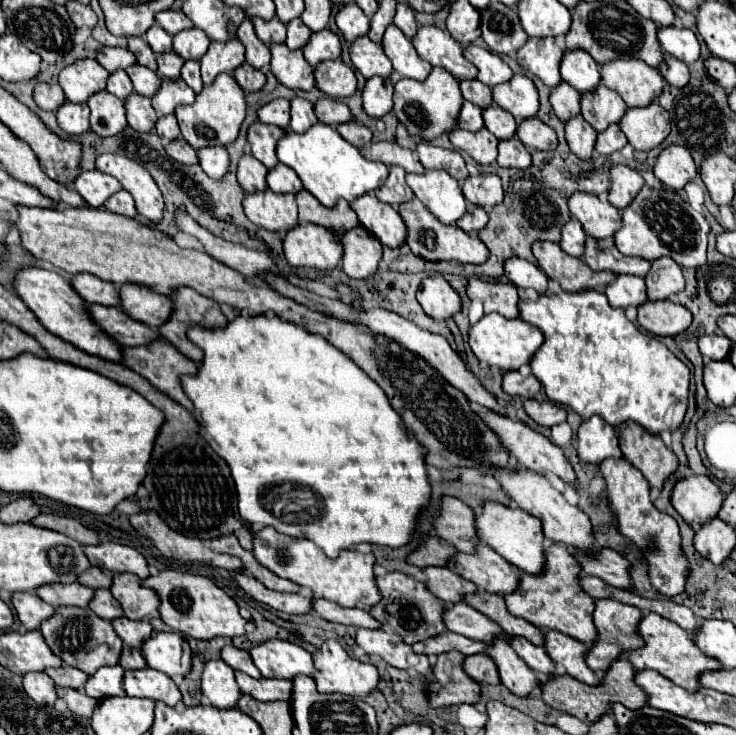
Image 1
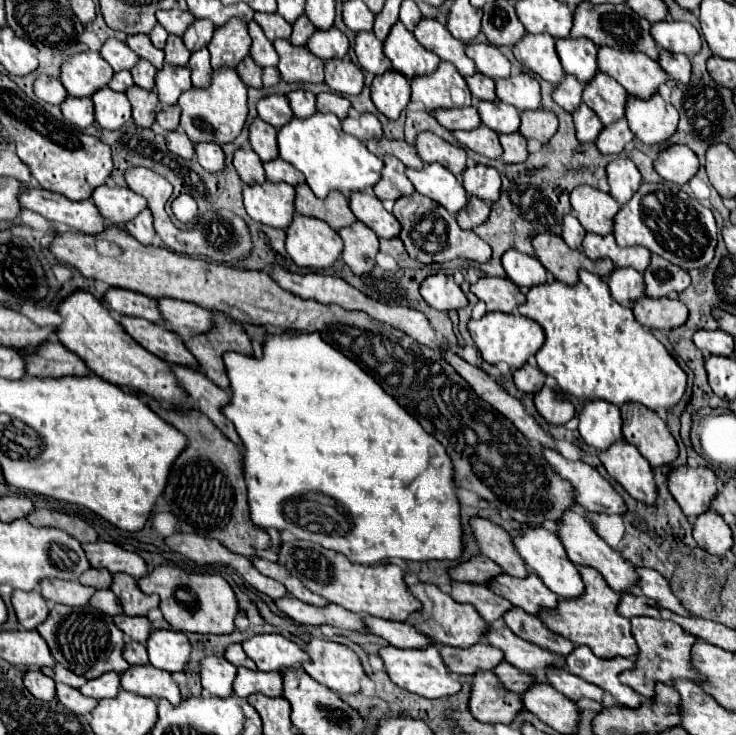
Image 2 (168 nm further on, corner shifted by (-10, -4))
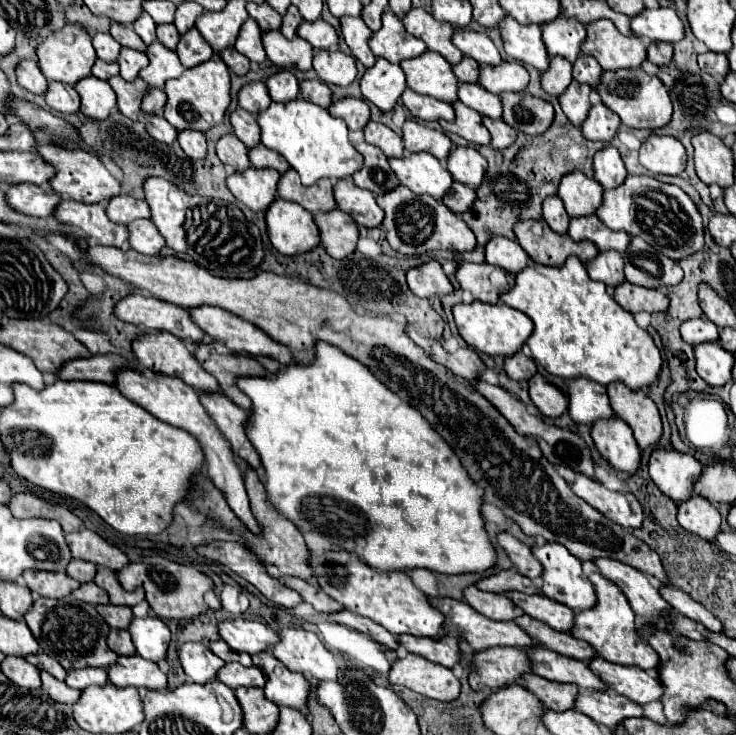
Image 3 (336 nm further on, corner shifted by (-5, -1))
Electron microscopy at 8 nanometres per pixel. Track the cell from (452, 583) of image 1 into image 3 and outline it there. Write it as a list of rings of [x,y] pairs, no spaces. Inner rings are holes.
[[[467,587],[467,589],[463,589],[463,597],[473,609],[477,609],[481,615],[495,619],[495,621],[511,621],[511,619],[523,615],[523,609],[519,609],[503,593],[489,593],[489,591],[481,591],[477,587]]]

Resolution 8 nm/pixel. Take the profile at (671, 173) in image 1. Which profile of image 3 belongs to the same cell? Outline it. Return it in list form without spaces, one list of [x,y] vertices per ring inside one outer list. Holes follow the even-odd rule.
[[[651,135],[641,145],[639,161],[651,173],[681,175],[685,171],[687,157],[685,157],[685,147],[675,137]]]

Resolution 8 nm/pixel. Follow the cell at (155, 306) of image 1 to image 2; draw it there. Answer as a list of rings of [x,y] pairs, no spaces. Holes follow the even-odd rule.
[[[160,298],[158,306],[166,324],[172,326],[174,332],[182,338],[206,334],[214,326],[214,312],[200,308],[196,304],[172,298]]]

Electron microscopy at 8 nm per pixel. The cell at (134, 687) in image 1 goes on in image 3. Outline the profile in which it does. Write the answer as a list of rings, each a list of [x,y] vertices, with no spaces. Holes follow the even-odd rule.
[[[139,655],[119,657],[115,665],[109,667],[109,679],[117,687],[145,687],[167,691],[167,675],[153,661],[145,661]]]

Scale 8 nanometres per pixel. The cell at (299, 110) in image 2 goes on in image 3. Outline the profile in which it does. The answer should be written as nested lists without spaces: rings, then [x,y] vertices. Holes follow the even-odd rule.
[[[281,71],[277,75],[271,75],[265,81],[265,85],[269,89],[271,99],[277,103],[287,103],[299,97],[299,81],[291,71]]]

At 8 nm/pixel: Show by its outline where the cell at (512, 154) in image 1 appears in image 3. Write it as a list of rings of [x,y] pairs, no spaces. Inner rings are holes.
[[[483,119],[485,127],[491,133],[491,147],[493,149],[507,149],[515,139],[517,139],[517,131],[513,127],[507,127],[507,123],[503,123],[503,119]]]

